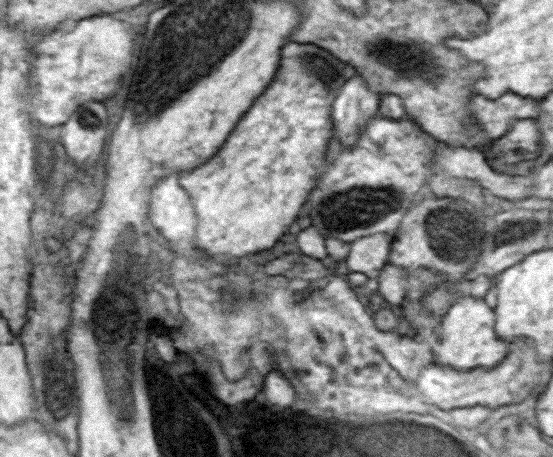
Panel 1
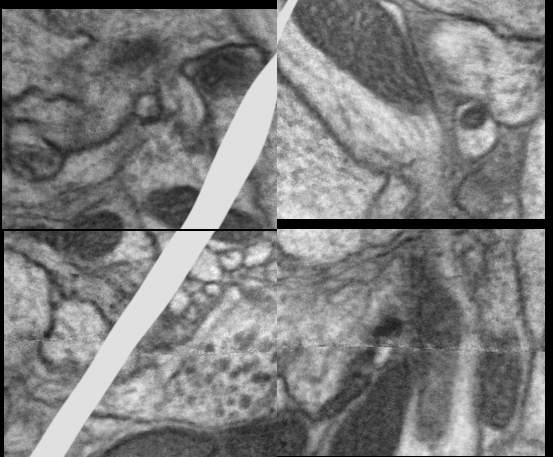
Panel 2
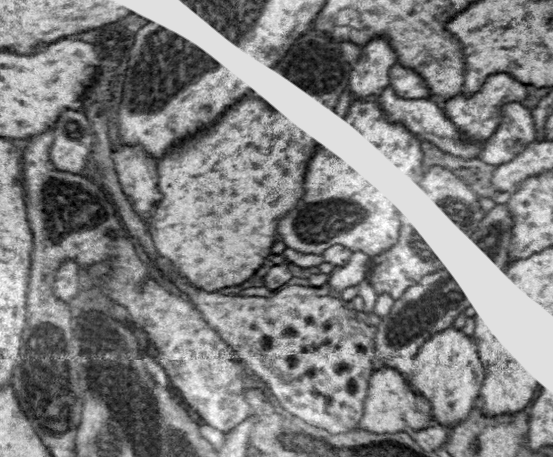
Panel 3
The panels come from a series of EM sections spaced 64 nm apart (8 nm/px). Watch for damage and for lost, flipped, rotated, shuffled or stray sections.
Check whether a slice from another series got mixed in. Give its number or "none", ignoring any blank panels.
none

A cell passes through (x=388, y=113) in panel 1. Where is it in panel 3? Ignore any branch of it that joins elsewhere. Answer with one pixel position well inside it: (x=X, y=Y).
(x=408, y=84)

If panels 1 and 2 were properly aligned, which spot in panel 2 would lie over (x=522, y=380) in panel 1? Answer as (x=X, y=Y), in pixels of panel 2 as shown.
(x=22, y=375)

